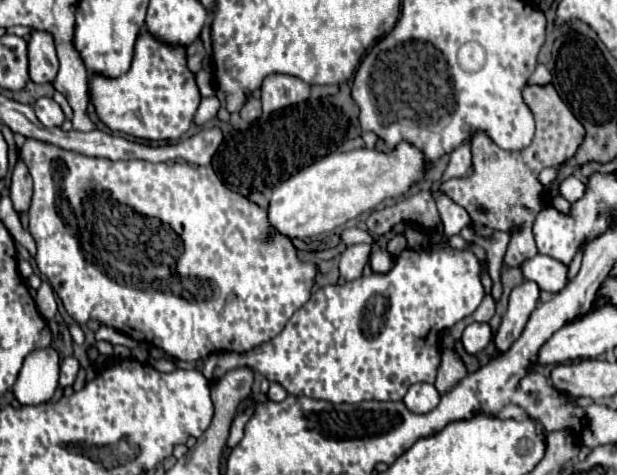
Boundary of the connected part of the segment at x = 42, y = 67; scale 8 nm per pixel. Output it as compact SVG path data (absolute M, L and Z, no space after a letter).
M32 32L28 40L30 80L36 84L52 82L58 74L58 58L54 54L54 40L46 32Z

